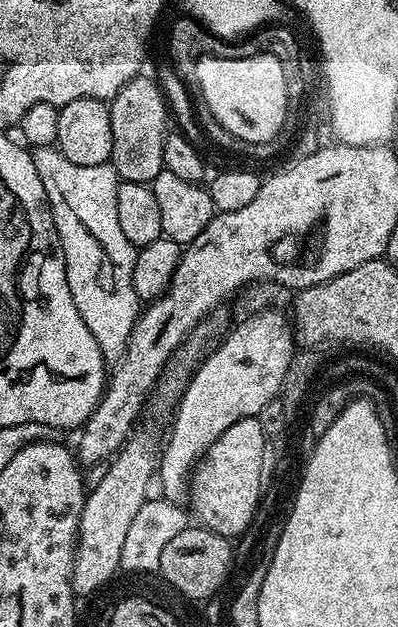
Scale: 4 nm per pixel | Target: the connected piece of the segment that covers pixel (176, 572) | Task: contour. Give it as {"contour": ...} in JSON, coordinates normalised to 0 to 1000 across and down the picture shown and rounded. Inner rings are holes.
{"contour":[[[472,837],[415,871],[397,912],[442,941],[485,955],[528,957],[558,941],[553,936],[575,914],[585,892],[578,866],[568,855],[508,837]]]}

